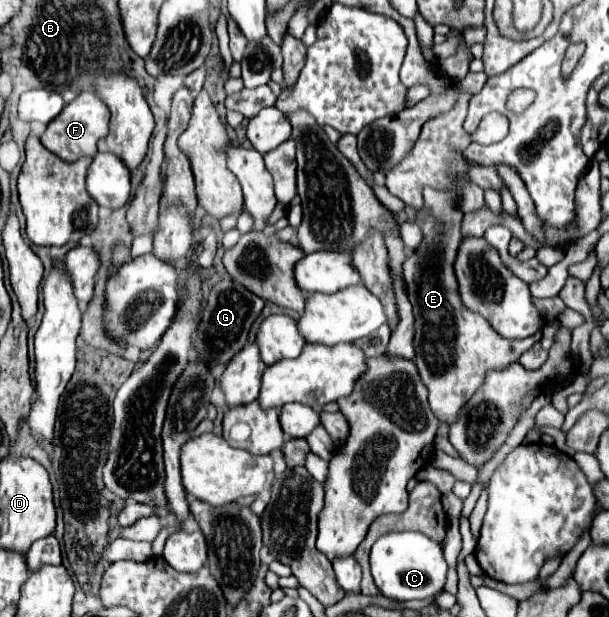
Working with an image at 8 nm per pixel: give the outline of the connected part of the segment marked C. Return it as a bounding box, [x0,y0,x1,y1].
[369,532,447,600]

